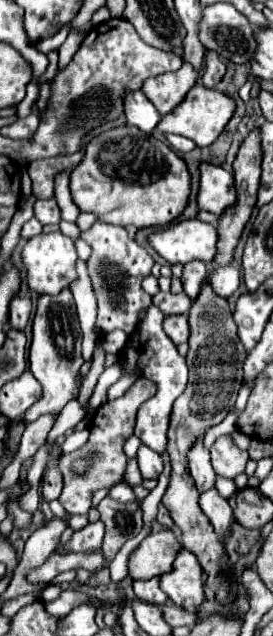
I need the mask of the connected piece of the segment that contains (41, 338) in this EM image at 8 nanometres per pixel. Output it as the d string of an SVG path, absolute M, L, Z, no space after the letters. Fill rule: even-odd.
M62 289L58 295L42 295L38 299L36 317L32 325L32 345L30 345L30 369L38 383L42 385L42 397L26 411L26 423L36 421L44 413L60 413L62 407L76 397L78 391L78 371L84 363L82 359L82 331L78 323L76 305L70 289Z

